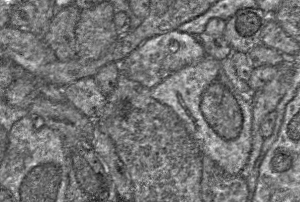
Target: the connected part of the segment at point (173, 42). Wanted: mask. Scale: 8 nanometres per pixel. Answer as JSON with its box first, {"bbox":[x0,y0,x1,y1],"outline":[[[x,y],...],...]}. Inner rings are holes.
{"bbox":[120,30,205,89],"outline":[[[178,30],[149,38],[120,63],[120,73],[124,72],[129,79],[151,89],[171,74],[186,66],[195,65],[205,57],[204,49],[199,40],[200,37],[194,37]]]}

